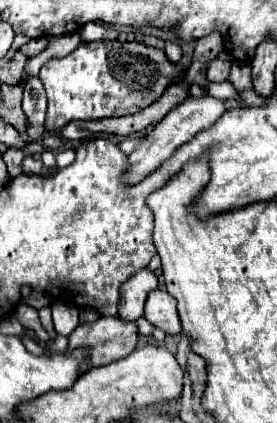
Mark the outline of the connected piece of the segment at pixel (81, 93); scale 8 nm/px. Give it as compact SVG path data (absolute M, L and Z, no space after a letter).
M92 41L78 45L78 55L68 55L62 59L50 59L40 69L40 81L48 95L48 115L46 131L58 131L76 119L102 119L102 117L122 117L138 113L160 99L164 89L182 75L176 63L170 63L164 51L146 47L144 43L120 43L120 41Z

